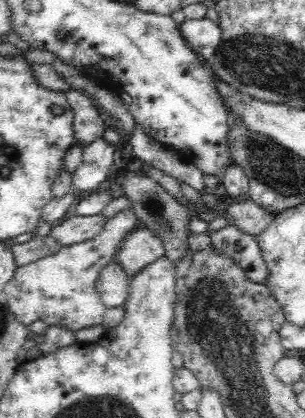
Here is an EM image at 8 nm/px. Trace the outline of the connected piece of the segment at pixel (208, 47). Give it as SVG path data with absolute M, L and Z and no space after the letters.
M204 17L199 19L184 19L179 24L179 33L204 62L211 58L216 52L216 47L220 44L220 27Z

